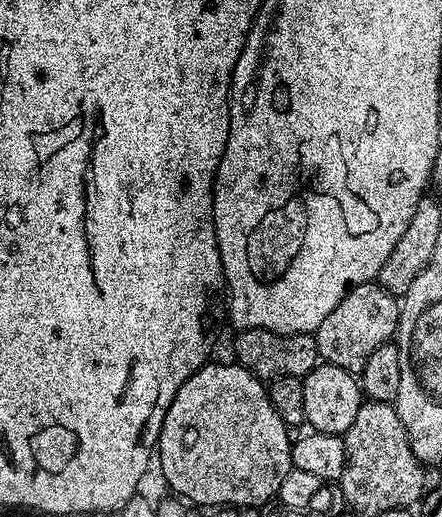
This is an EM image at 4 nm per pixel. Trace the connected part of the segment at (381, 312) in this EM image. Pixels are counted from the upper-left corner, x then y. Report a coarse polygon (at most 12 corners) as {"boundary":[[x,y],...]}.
{"boundary":[[353,288],[314,333],[328,366],[362,374],[396,337],[396,295]]}

